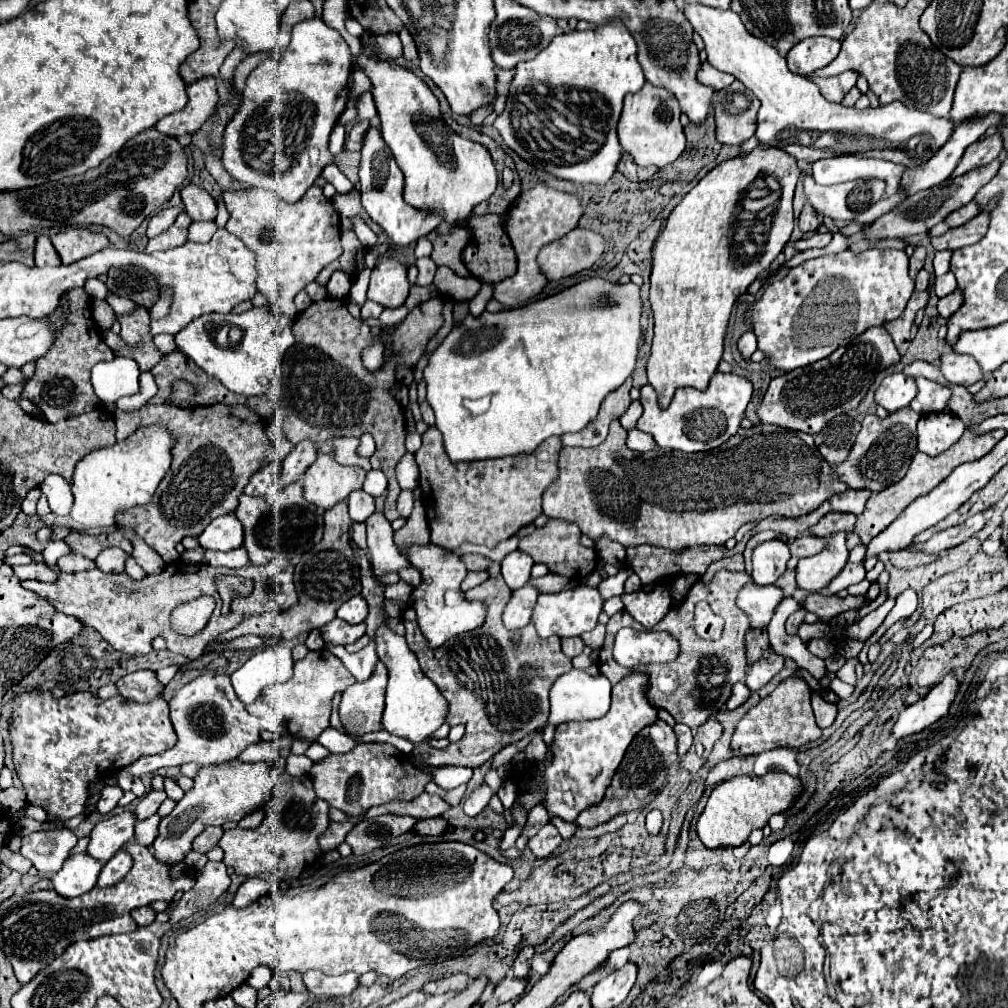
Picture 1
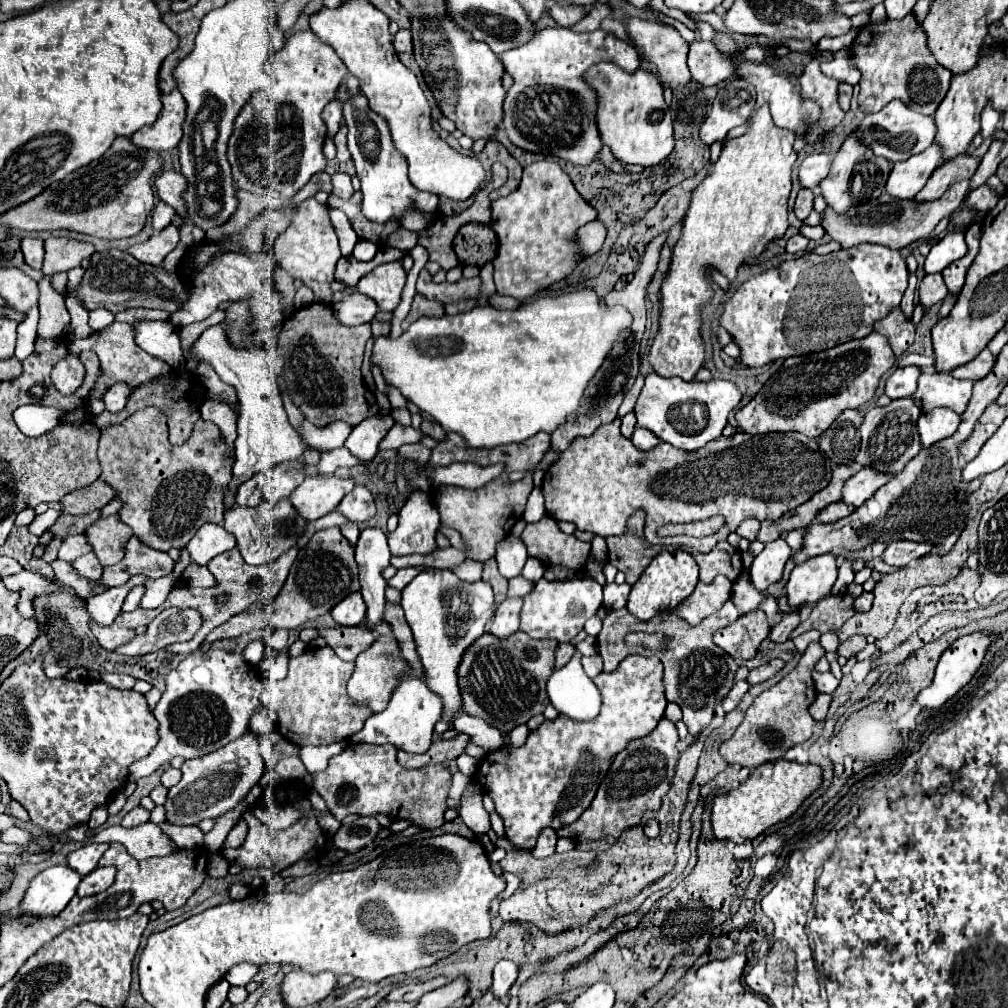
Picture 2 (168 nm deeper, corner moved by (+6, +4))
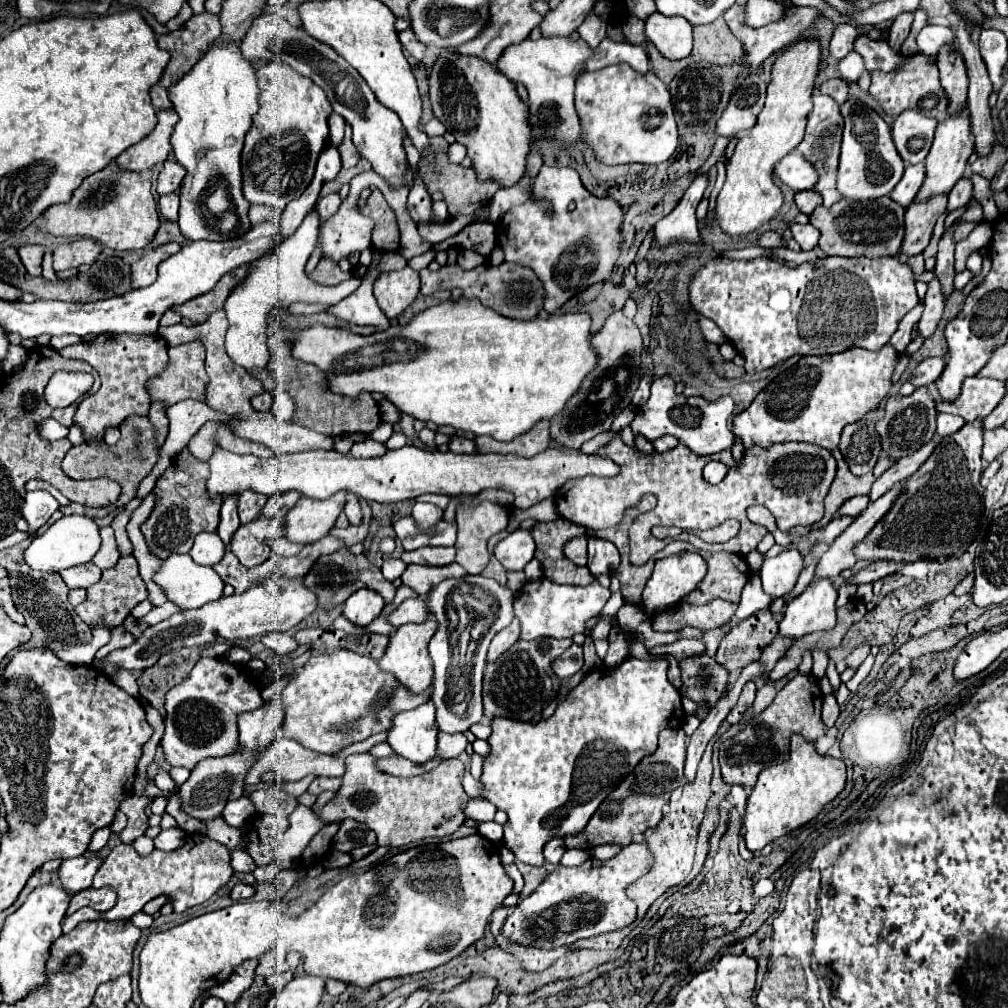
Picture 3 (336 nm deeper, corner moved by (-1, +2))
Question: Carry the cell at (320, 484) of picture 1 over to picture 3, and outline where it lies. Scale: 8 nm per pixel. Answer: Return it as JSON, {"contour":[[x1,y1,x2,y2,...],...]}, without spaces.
{"contour":[[347,491,335,493,327,501,315,501,301,497,295,507,287,513,285,537,297,543,313,543,329,533,335,519,343,511]]}

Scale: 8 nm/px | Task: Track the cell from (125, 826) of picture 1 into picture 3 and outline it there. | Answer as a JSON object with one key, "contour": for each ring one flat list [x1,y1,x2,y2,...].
{"contour":[[99,855,95,857,73,857,61,863,59,867,59,879,61,885,69,891,69,893,79,893,87,887,91,887,93,875,97,873,97,869,103,865,103,859]]}

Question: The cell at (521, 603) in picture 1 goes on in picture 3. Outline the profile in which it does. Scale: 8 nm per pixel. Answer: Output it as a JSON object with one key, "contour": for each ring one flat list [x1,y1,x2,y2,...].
{"contour":[[513,619,513,623,507,625,503,631,499,631,499,635,495,635,495,639,491,641,491,647,489,647,489,653,487,653,487,661,495,661,517,639,519,639,519,621]]}

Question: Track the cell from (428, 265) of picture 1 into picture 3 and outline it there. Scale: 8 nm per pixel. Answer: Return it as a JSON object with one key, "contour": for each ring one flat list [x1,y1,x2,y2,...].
{"contour":[[501,263,499,267,491,265,481,265,471,271,463,271,459,265,453,267,441,267,439,271,429,271,423,269,419,271,421,275,421,293,423,295,433,295,437,291,451,291,451,289,461,289,465,299,479,299,485,307,513,317,513,319,533,319,539,309,543,307,543,287,535,273,527,267,511,265,511,263]]}

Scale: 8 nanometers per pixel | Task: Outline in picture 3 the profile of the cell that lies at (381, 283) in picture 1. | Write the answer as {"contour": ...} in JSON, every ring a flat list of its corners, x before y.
{"contour":[[411,267,379,275,373,287,375,299,389,319,399,317,419,293,419,273]]}

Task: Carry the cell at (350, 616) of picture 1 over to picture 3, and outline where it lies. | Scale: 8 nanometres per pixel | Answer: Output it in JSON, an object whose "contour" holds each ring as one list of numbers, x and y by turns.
{"contour":[[359,589,355,591,343,607,343,615,345,619,349,619,355,625,369,625,383,609,385,601,379,593,371,591,371,589]]}

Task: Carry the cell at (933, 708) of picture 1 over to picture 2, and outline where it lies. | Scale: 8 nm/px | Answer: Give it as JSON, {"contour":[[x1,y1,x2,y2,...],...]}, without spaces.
{"contour":[[974,631,970,635,958,637,940,657,938,667,936,667,936,675,930,687,926,687,924,691,920,691,918,695,918,705,926,707,926,709,938,709,942,707,952,695,956,695,976,673,976,669,982,665,982,659,990,647,990,643,994,641,994,633,992,631]]}

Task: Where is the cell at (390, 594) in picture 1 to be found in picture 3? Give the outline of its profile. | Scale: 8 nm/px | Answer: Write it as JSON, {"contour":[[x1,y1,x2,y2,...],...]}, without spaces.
{"contour":[[451,563,451,565,445,565,445,567,409,565,405,569,405,573,401,575,401,581,405,585,413,587,415,593,425,595,443,579,459,579,459,577,465,577,465,575,467,575,467,571,463,571,463,567,459,567,459,563]]}

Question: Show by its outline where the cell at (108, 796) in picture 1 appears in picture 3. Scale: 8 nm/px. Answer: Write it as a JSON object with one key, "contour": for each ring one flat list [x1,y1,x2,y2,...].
{"contour":[[101,827,101,829,97,829,97,831,93,833,91,843,89,843,89,851,99,851,99,849,107,843,109,835,111,835,111,829,109,829,109,827]]}

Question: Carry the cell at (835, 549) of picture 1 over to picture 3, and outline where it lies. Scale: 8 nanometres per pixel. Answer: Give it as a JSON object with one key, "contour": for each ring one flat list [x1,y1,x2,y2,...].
{"contour":[[829,577,815,579,809,587,785,605,779,633,799,639,813,631,835,627,837,589]]}

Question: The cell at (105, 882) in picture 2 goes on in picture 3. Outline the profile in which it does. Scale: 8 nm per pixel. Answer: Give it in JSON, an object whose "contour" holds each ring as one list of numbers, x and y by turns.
{"contour":[[89,887,85,891,79,891,71,897,71,905,69,905,69,913,89,905,97,911,107,911,115,905,115,891,111,891,111,887,101,887,101,889,95,889,95,887]]}

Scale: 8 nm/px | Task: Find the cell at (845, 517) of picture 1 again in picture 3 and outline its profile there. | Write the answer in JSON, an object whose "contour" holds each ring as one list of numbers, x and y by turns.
{"contour":[[865,495,865,497,853,497,853,499,849,499,849,501,839,509,839,515,841,515,841,517,845,517,845,515,857,517,857,515,861,515,861,511,863,511,867,505,869,505,869,497,867,497,867,495]]}

